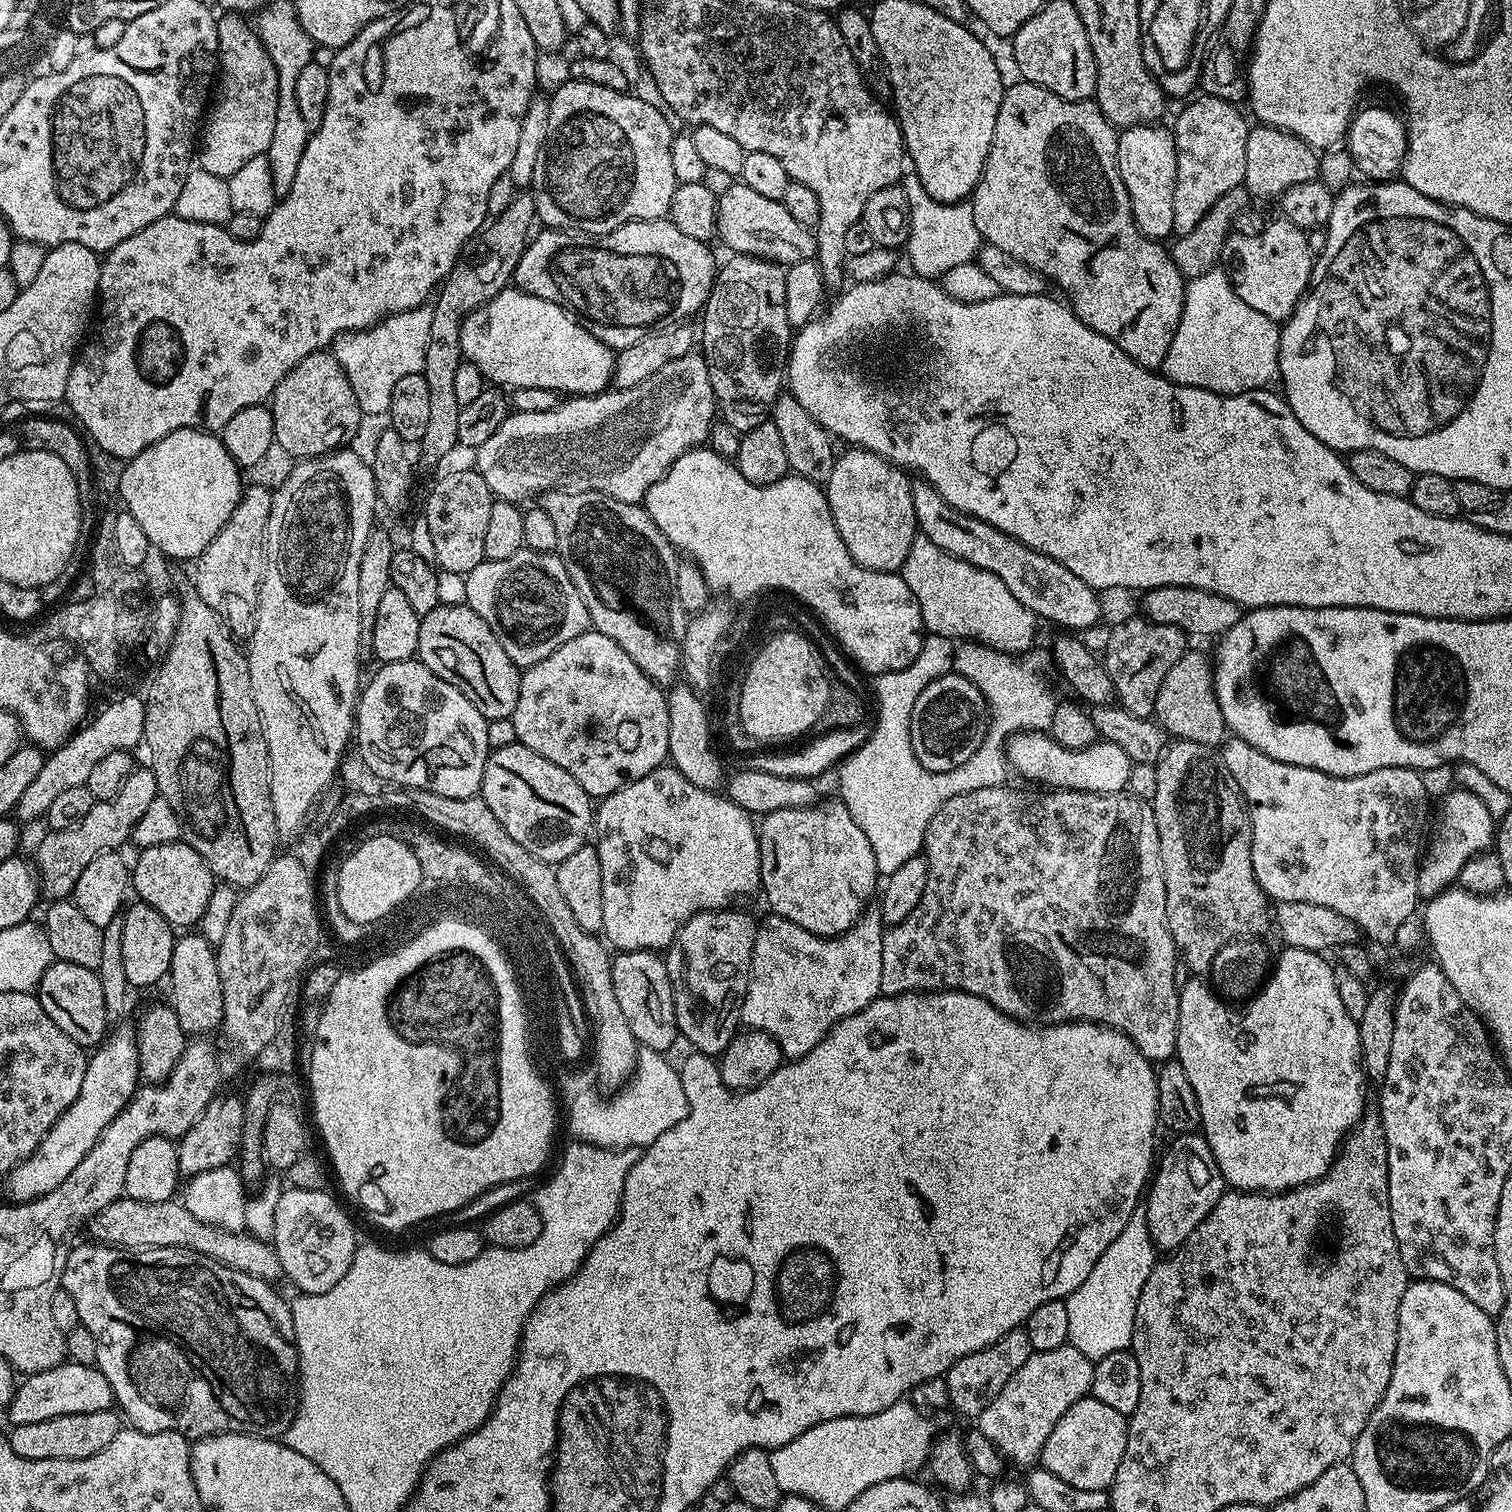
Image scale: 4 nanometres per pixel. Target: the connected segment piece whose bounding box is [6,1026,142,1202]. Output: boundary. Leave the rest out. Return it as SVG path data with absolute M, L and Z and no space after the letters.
M113 1027L93 1052L96 1053L91 1053L88 1056L86 1078L82 1078L82 1090L78 1094L78 1098L74 1098L72 1105L56 1119L54 1126L50 1126L46 1138L42 1138L42 1142L34 1150L34 1154L27 1156L17 1168L13 1168L8 1173L6 1183L8 1183L8 1192L12 1195L13 1201L37 1200L39 1196L45 1196L50 1190L62 1186L62 1182L66 1182L66 1178L70 1178L74 1166L78 1166L78 1162L82 1162L82 1158L86 1158L86 1154L90 1154L90 1150L95 1146L96 1139L100 1137L102 1130L106 1130L110 1121L132 1101L132 1096L137 1088L141 1087L135 1027Z

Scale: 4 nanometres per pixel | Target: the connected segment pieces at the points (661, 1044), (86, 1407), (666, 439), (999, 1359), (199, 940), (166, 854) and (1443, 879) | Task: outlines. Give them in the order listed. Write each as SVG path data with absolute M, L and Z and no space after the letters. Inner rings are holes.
M620 952L612 956L614 995L640 1048L667 1053L678 1041L670 974L656 952Z
M65 1362L50 1370L25 1375L17 1383L16 1392L8 1403L6 1415L9 1425L30 1426L30 1422L46 1422L66 1414L94 1414L107 1412L113 1407L110 1382L99 1368Z
M696 350L688 352L682 358L668 360L666 366L654 370L645 380L638 382L638 386L633 388L605 390L597 392L595 396L572 396L565 400L568 400L565 404L564 401L557 403L556 407L550 410L542 410L542 414L513 411L504 419L502 426L498 426L498 430L494 430L494 434L490 434L490 438L486 438L486 442L482 442L482 446L475 449L476 462L474 462L474 468L486 480L486 484L496 500L509 500L512 504L523 505L524 500L530 499L531 496L533 499L539 497L542 492L559 489L561 486L567 485L569 489L578 492L604 492L610 498L618 498L618 502L640 504L645 494L650 490L650 486L654 486L666 475L668 467L675 460L682 458L682 454L686 454L691 448L701 447L709 439L709 432L718 416L715 392L711 388L707 363L701 353Z
M1021 1326L1002 1334L1002 1338L998 1338L998 1342L994 1342L974 1354L966 1354L966 1358L954 1362L954 1366L946 1374L951 1407L957 1408L964 1416L979 1418L982 1410L986 1410L986 1406L990 1406L990 1402L994 1402L994 1398L998 1398L998 1390L1002 1390L1002 1386L1006 1386L1006 1382L1010 1382L1010 1378L1014 1378L1014 1374L1018 1374L1018 1369L1024 1365L1026 1358L1032 1356L1032 1353L1030 1338L1024 1327Z
M192 934L181 935L176 941L166 984L172 987L170 1003L182 1030L186 1034L208 1034L211 1028L212 1031L219 1029L224 1018L216 949L204 936L188 935Z
M185 842L150 846L139 855L130 868L131 891L137 892L143 903L158 910L158 914L177 929L188 930L191 924L192 927L199 925L214 887L214 877L202 855Z
M1453 787L1446 796L1439 801L1440 825L1436 828L1436 837L1432 845L1427 845L1420 862L1418 874L1418 890L1420 896L1431 898L1443 892L1445 888L1451 888L1459 881L1462 866L1470 862L1480 852L1487 852L1494 844L1494 821L1490 810L1486 810L1474 794L1470 794L1465 788Z

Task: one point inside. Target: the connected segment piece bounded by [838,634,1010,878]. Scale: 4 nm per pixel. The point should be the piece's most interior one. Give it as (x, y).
(889, 793)

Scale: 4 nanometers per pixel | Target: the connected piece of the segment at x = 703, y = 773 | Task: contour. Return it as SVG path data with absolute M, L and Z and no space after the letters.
M676 682L667 689L668 709L670 710L670 742L668 760L671 767L678 769L694 786L707 792L716 792L725 783L726 771L720 765L716 752L712 749L712 728L708 725L708 712L704 709L701 697L687 682Z

